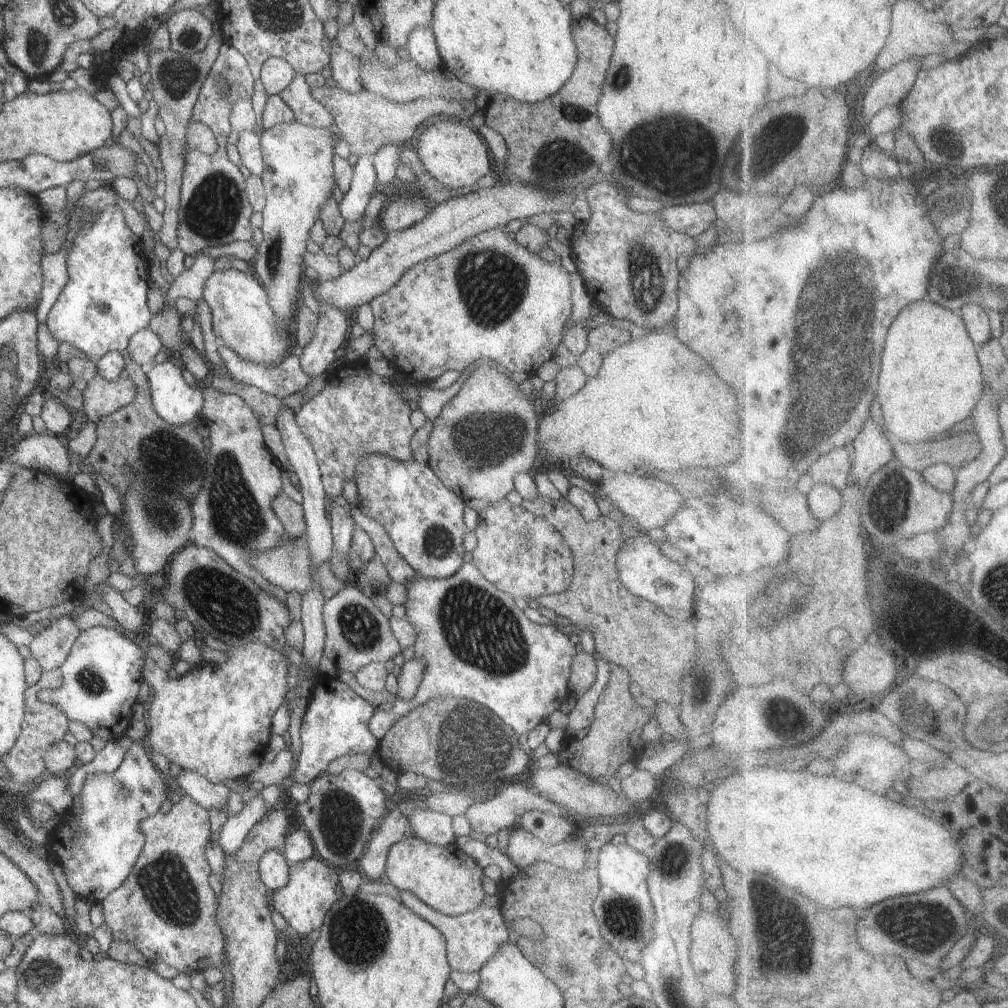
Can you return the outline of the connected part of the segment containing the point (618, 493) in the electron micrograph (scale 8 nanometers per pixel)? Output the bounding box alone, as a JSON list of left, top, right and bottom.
[597,473,684,530]

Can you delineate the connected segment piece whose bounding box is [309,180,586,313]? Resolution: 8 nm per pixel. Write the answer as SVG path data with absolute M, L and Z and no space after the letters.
M499 181L496 186L478 189L470 194L452 197L433 206L430 212L411 227L391 232L387 239L371 251L366 260L357 262L354 268L340 273L335 279L310 281L317 301L349 313L370 302L374 297L390 290L400 280L403 272L411 266L456 248L471 236L506 226L510 220L525 220L542 212L558 212L568 207L578 197L583 197L584 189L548 193L520 182Z

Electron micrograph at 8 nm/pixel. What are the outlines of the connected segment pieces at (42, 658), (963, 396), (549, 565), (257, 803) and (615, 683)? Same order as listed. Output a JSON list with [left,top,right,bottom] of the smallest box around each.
[[28,616,80,671],[880,299,988,443],[472,501,575,598],[219,796,265,855],[556,666,650,782]]

